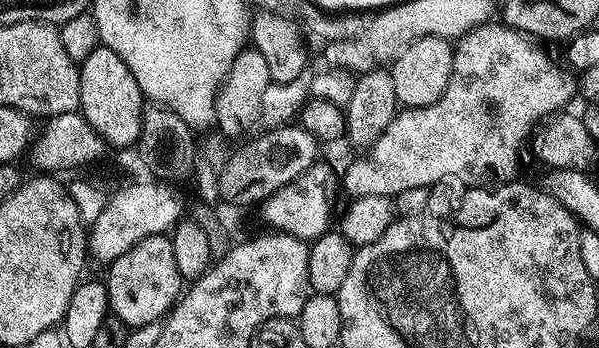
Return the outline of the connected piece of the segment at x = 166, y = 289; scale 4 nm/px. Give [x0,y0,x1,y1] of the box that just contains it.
[104,233,184,327]

